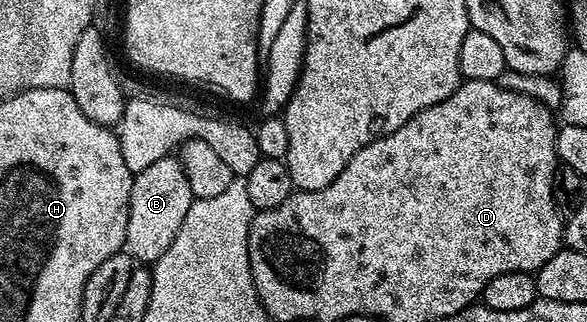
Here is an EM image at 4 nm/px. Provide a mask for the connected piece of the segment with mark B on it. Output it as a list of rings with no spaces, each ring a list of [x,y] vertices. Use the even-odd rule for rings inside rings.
[[[176,157],[155,160],[151,168],[143,168],[143,172],[133,175],[124,245],[129,257],[141,264],[157,262],[171,248],[171,240],[175,240],[175,232],[183,225],[193,199],[191,185]]]

